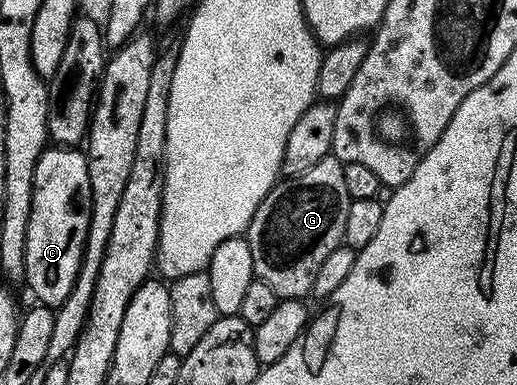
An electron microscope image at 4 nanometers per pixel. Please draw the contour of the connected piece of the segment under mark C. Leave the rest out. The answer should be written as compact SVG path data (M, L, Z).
M53 145L38 156L30 220L26 224L23 276L37 303L57 308L70 296L90 228L91 199L88 155L83 149Z

